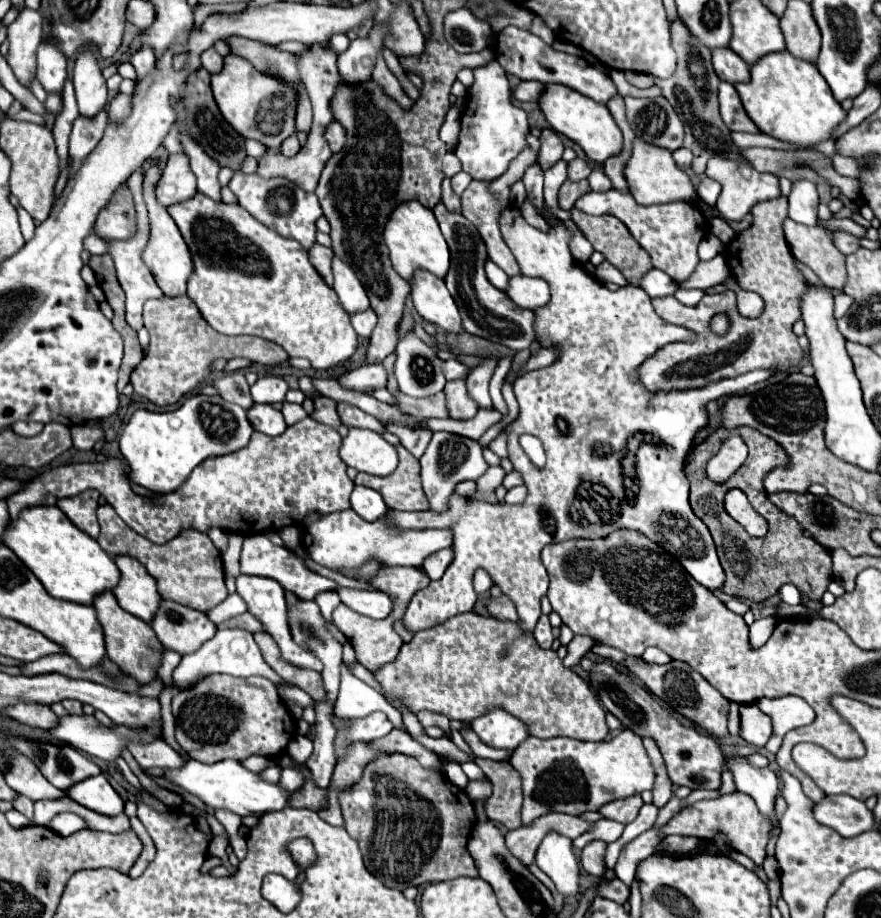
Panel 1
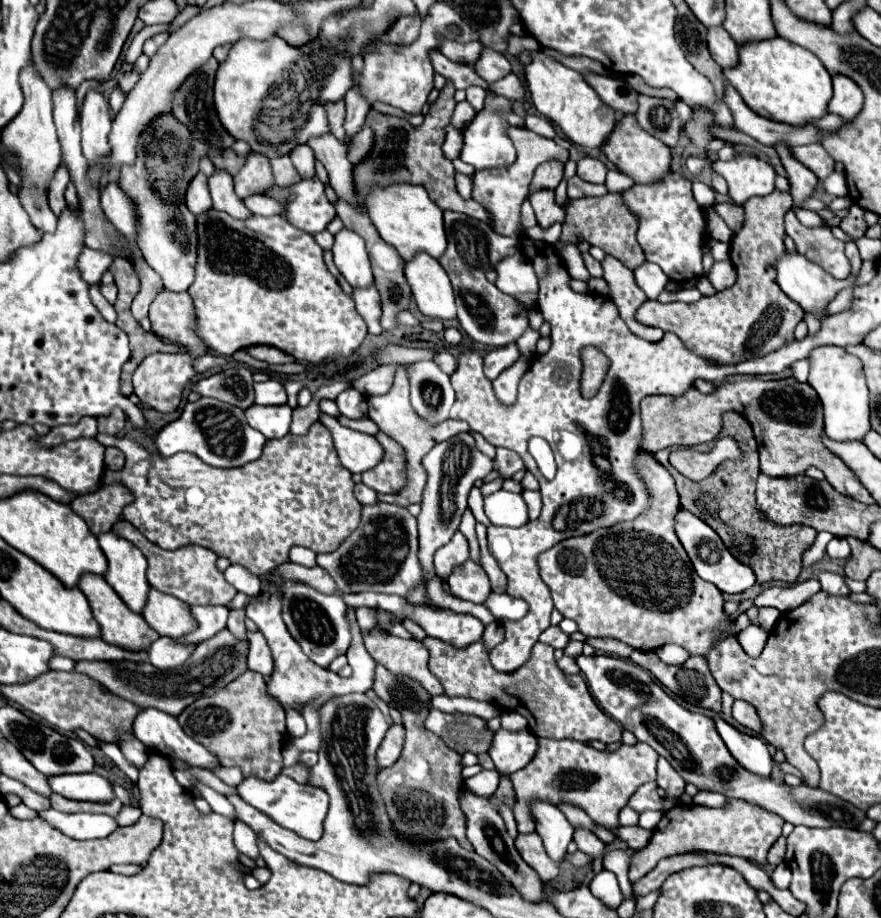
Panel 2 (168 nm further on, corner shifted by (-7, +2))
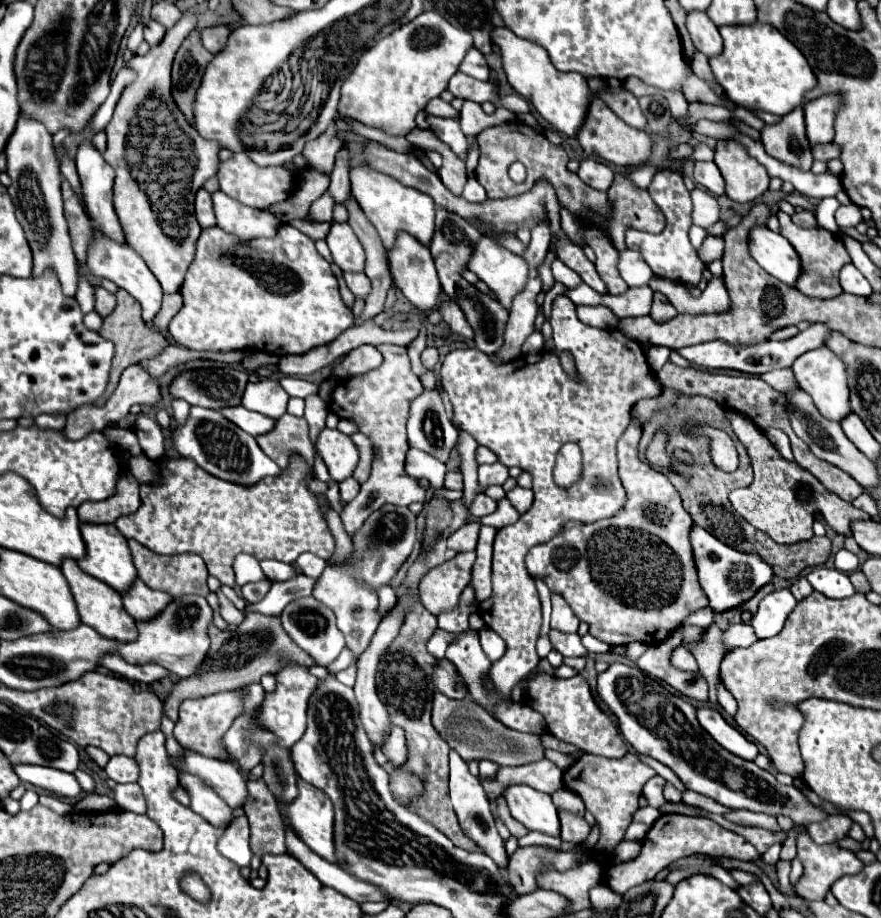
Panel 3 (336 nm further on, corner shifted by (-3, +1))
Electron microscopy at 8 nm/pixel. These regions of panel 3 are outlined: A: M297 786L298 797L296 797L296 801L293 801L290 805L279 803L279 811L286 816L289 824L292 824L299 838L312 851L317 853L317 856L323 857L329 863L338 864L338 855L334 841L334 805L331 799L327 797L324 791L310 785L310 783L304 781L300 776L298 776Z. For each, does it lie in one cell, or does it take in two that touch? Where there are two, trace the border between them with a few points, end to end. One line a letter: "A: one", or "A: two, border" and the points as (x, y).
A: one

